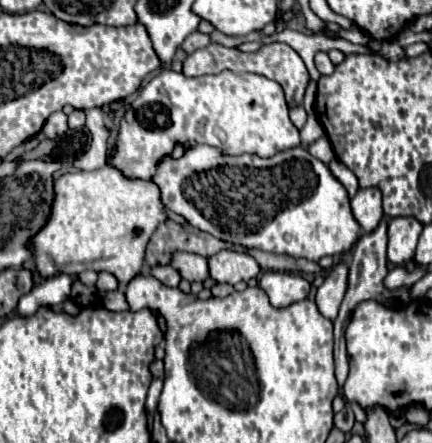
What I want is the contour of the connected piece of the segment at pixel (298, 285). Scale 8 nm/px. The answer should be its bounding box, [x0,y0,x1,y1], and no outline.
[258,271,310,307]

